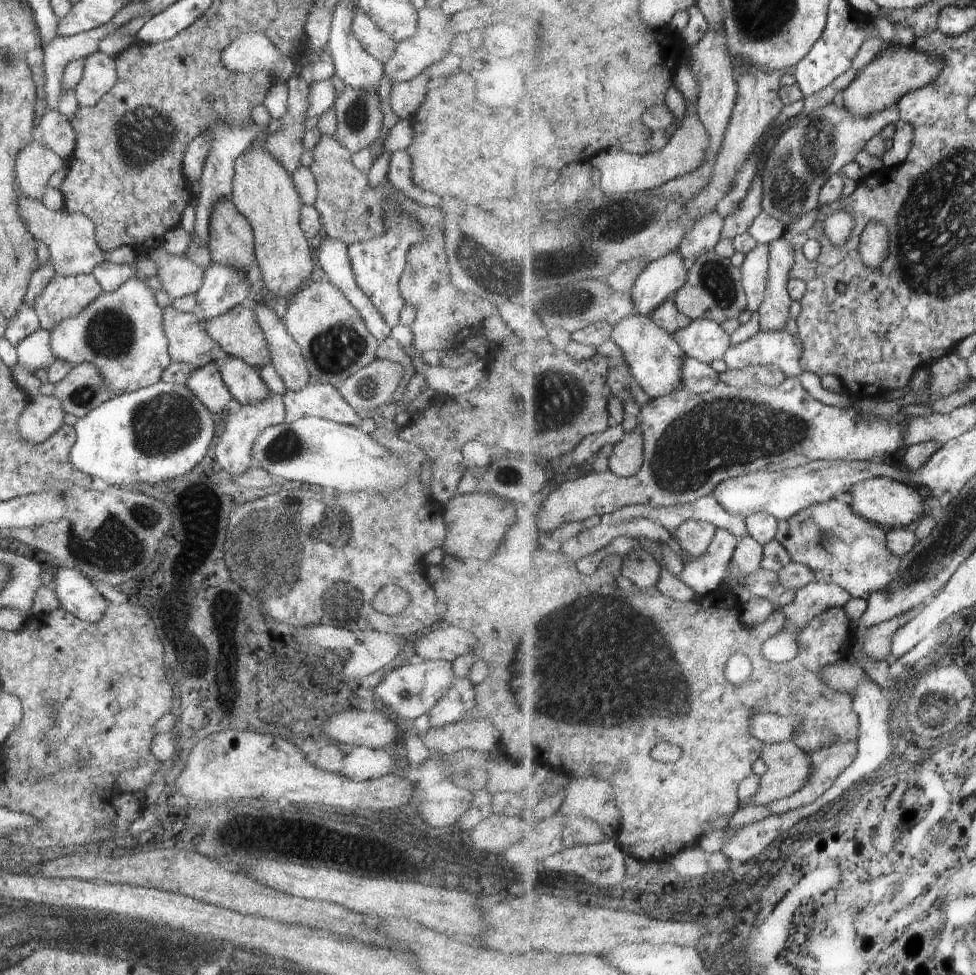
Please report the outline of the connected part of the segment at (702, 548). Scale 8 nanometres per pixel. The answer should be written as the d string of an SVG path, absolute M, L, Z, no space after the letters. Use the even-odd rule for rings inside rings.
M687 520L678 528L673 539L682 550L686 550L690 556L700 559L710 552L710 546L715 540L718 527L706 520Z

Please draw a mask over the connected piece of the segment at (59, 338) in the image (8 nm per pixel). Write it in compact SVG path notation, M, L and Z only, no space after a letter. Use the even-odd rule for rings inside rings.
M130 278L114 292L100 294L78 316L66 318L58 322L53 330L49 330L52 354L58 360L70 362L74 367L80 363L90 362L100 372L102 382L106 384L110 394L131 393L160 382L162 373L172 364L162 322L162 308L156 300L155 289L150 288L146 278Z

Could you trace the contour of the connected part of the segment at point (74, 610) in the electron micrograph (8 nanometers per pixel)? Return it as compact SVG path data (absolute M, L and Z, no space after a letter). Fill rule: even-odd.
M61 566L47 568L47 571L54 574L51 586L60 607L89 623L98 622L104 616L107 602L90 579L82 576L76 569Z

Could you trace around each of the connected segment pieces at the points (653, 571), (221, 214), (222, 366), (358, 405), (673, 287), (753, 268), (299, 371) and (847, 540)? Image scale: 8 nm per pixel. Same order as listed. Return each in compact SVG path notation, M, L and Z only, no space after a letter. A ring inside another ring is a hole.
M634 550L624 562L623 575L639 589L652 588L657 586L662 578L662 566L646 550Z
M231 197L222 198L214 204L212 214L210 214L210 238L208 238L208 250L210 250L210 264L222 264L236 268L240 272L251 274L251 269L255 271L255 256L253 253L254 239L253 230L248 224L248 220L238 212L236 205L231 201Z
M227 355L217 366L230 394L240 404L256 404L270 394L259 372L249 364L242 362L240 358Z
M377 359L346 378L338 389L340 396L358 413L362 410L376 411L392 402L404 374L402 364Z
M680 251L650 263L631 293L637 313L650 318L689 283L689 269Z
M759 244L749 252L741 268L745 291L749 296L749 315L761 310L770 286L771 244Z
M248 301L246 305L254 312L254 318L260 330L264 332L264 338L270 350L271 363L282 378L284 386L290 392L302 390L313 377L302 358L300 346L294 337L290 336L285 324L275 311L268 308L268 304Z
M834 499L802 510L790 520L779 520L777 539L786 546L794 562L806 564L816 572L816 581L839 584L857 599L869 601L875 592L886 590L898 578L902 568L903 557L888 548L888 534L886 529L878 528L875 522L854 512L853 506Z

